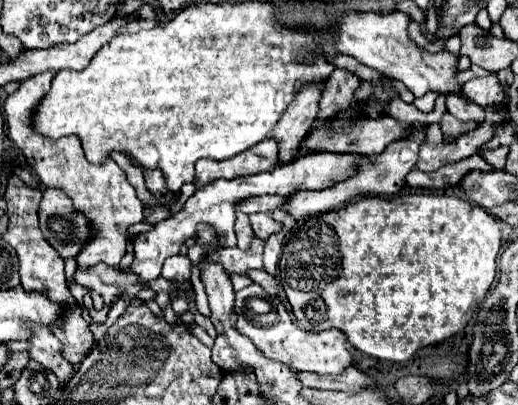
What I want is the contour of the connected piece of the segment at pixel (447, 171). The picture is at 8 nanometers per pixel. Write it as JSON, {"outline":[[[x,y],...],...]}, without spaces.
{"outline":[[[474,154],[474,156],[468,156],[466,160],[460,160],[456,164],[446,164],[442,168],[438,168],[436,172],[422,172],[422,170],[412,170],[408,176],[406,176],[406,184],[410,188],[428,188],[428,190],[444,190],[444,188],[450,188],[450,186],[456,186],[460,184],[460,180],[472,172],[472,170],[496,170],[492,164],[488,164],[482,156]]]}

